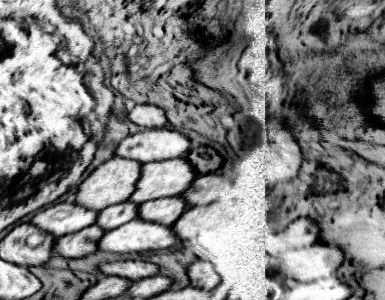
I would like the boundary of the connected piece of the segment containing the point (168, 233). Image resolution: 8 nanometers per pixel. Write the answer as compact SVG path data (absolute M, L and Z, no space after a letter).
M134 219L130 223L124 223L122 227L106 231L100 239L100 249L108 253L124 255L124 253L170 249L176 243L178 243L178 237L172 231L172 227Z

